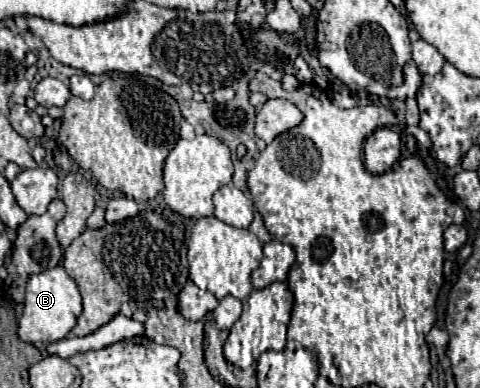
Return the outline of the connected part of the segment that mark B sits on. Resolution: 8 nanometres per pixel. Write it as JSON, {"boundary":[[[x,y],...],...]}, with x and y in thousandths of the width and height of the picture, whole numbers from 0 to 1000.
{"boundary":[[[115,686],[110,696],[94,696],[85,706],[65,706],[52,742],[48,809],[40,820],[40,871],[65,887],[106,887],[131,876],[148,861],[169,799],[165,742],[131,686]]]}

